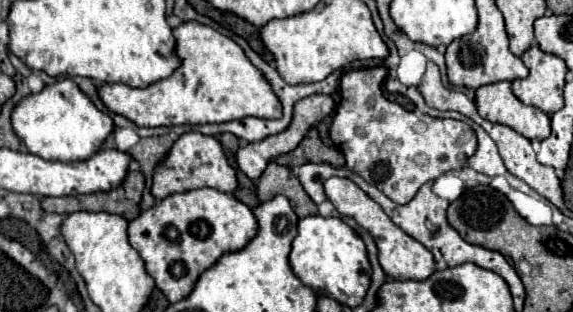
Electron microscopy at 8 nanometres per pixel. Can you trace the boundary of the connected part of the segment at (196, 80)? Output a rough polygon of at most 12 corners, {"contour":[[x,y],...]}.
{"contour":[[173,30],[183,64],[143,90],[107,84],[145,128],[275,120],[283,106],[237,42]]}

